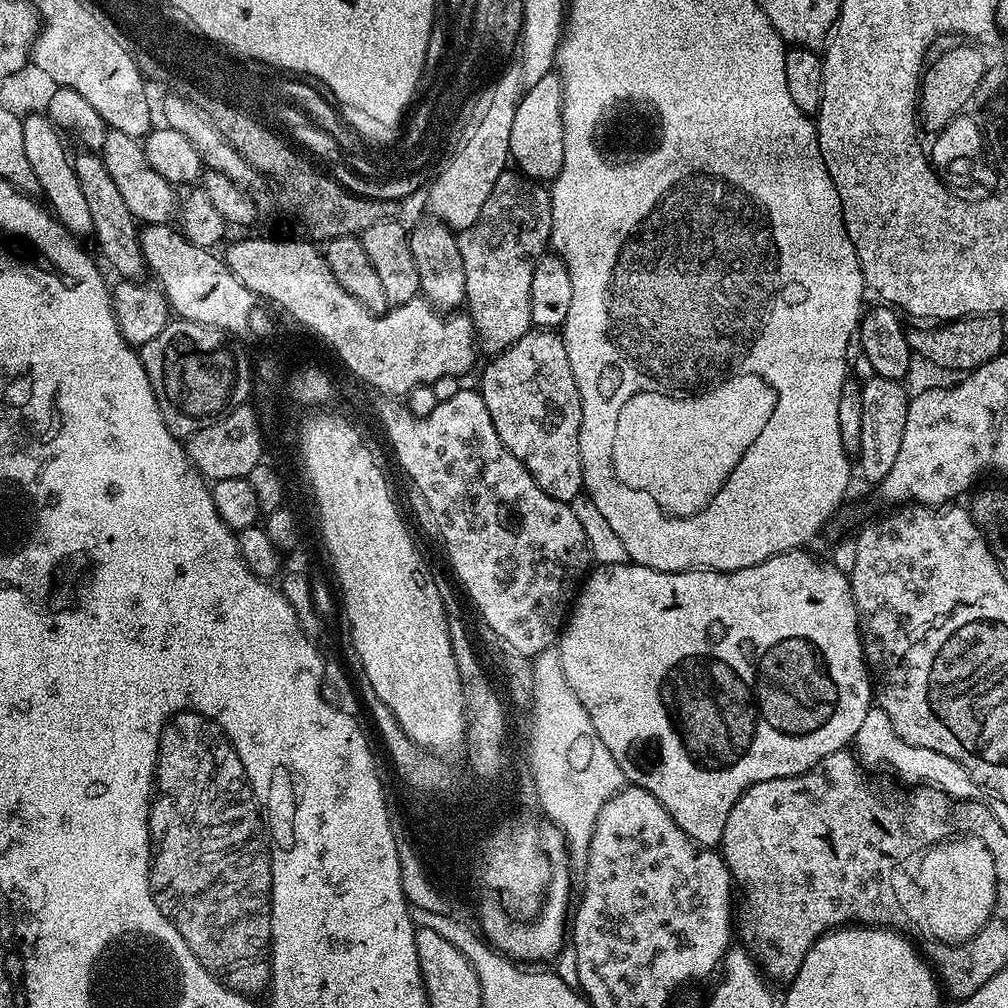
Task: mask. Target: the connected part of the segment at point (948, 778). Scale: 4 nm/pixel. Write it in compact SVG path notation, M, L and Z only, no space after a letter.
M879 706L869 708L862 726L858 726L854 752L865 769L884 768L889 764L894 771L900 772L908 786L935 786L960 802L973 799L977 795L978 786L968 777L968 771L958 761L950 759L946 754L907 744L896 733L890 718L886 718Z

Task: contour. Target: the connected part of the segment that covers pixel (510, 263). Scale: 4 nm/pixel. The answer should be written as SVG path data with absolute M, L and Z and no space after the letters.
M505 170L498 176L474 226L459 233L459 253L462 254L466 273L466 315L472 320L479 351L483 355L485 352L485 357L497 356L499 352L514 346L518 338L533 331L534 325L530 318L530 278L534 276L534 266L545 255L551 237L552 198L549 189L516 170Z

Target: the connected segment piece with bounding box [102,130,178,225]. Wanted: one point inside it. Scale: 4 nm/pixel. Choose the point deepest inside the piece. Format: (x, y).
(152, 199)

